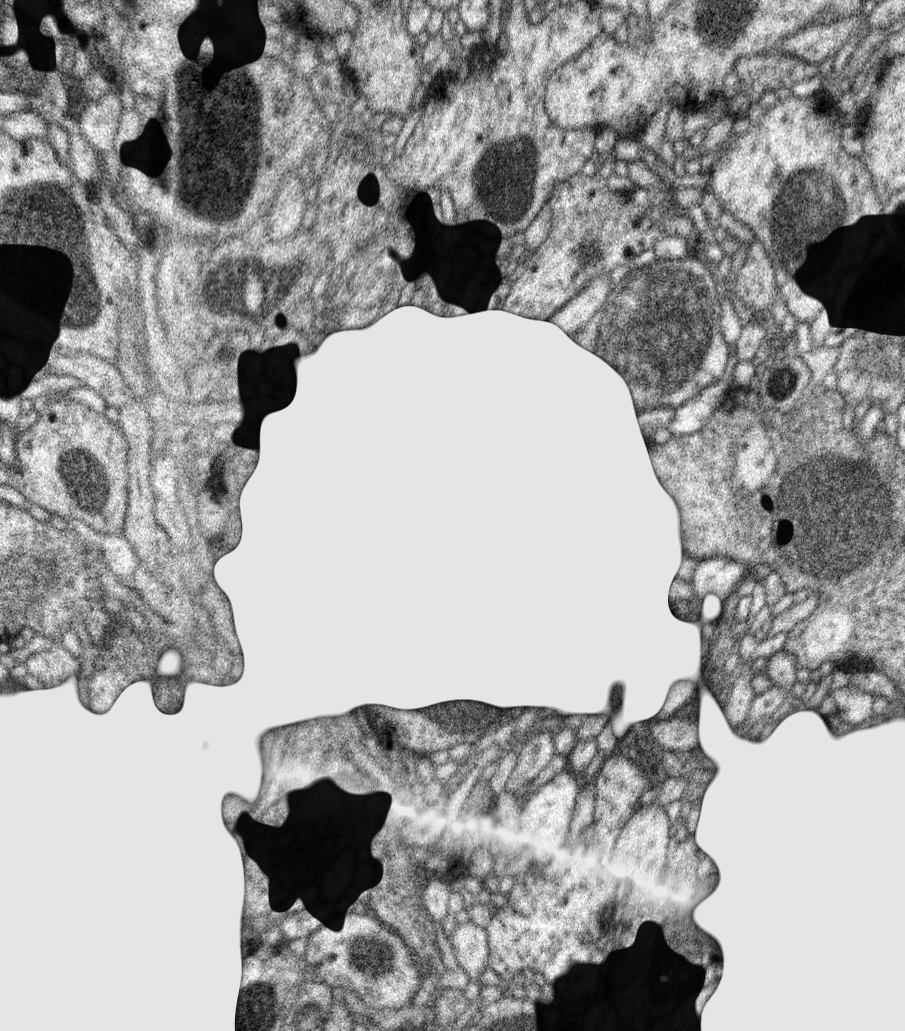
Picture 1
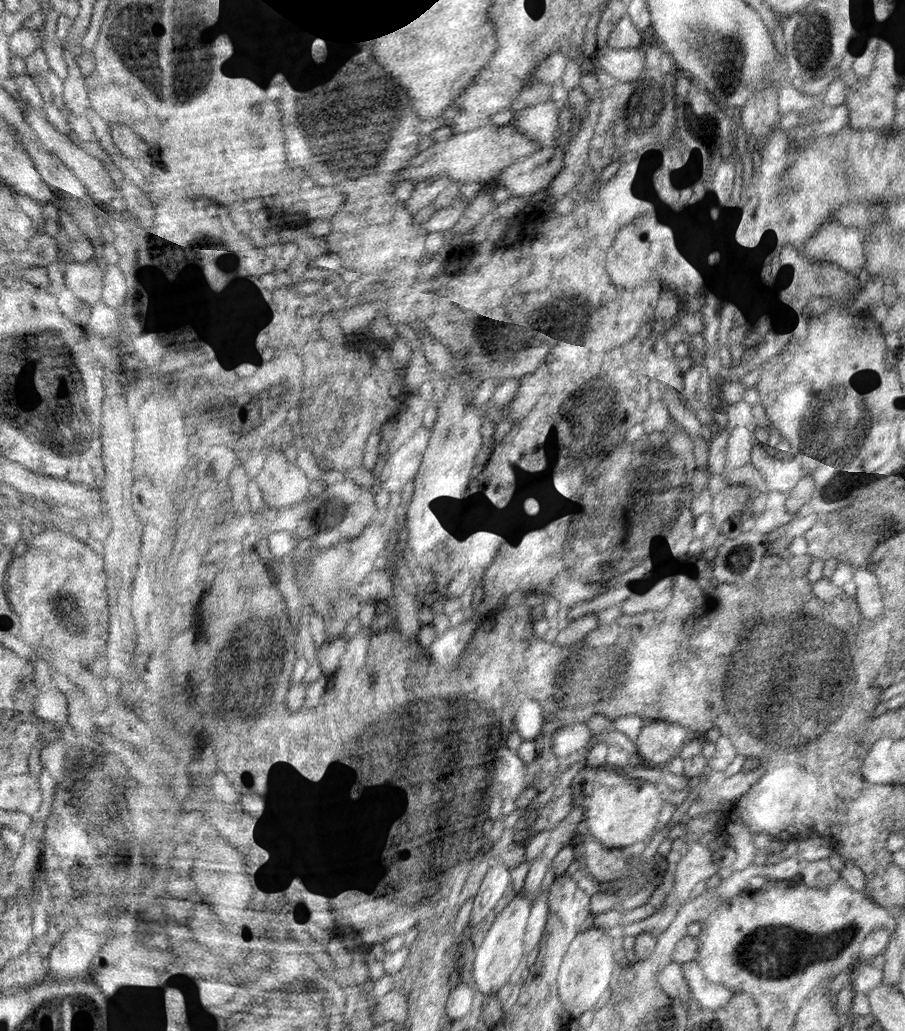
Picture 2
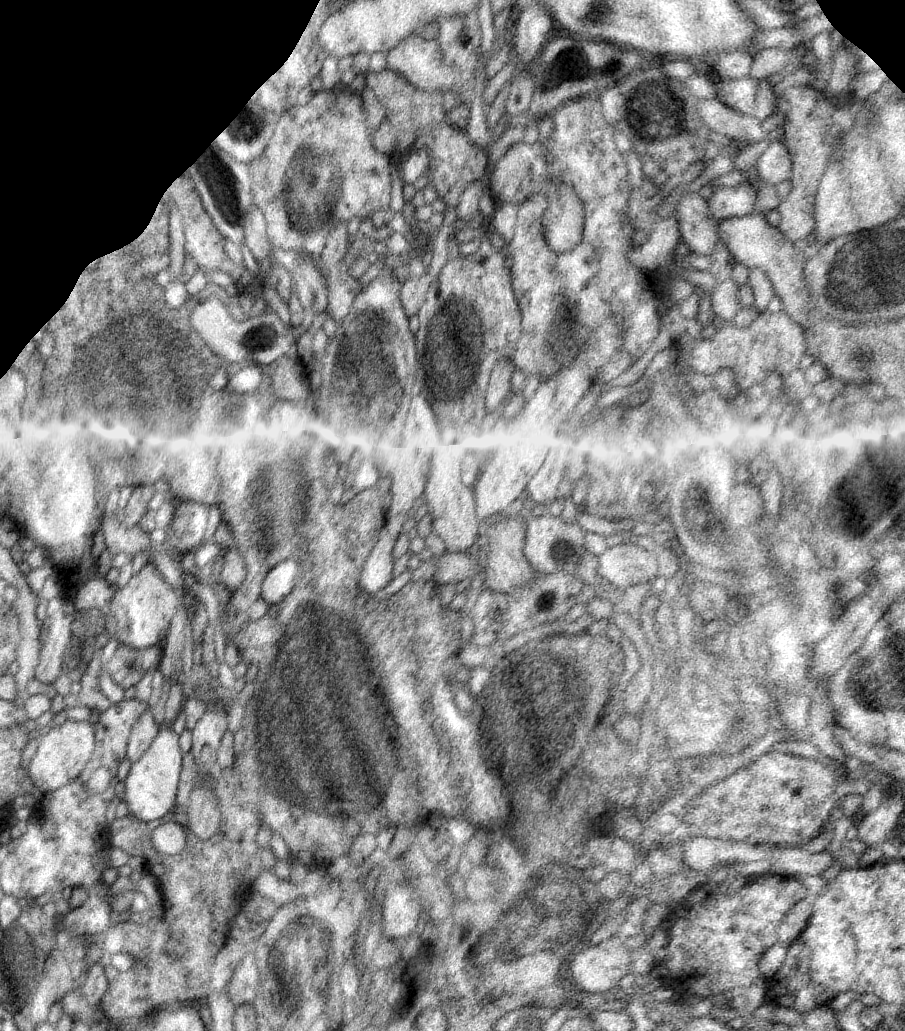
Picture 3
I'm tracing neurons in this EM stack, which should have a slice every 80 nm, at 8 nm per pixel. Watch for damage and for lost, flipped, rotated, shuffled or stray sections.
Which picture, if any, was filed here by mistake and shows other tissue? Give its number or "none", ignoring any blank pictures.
none

